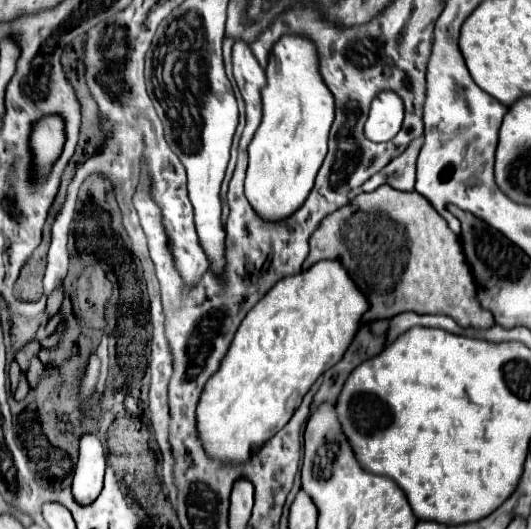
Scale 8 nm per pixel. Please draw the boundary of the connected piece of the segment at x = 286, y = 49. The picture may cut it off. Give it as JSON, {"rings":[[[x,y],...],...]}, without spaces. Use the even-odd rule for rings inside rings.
{"rings":[[[287,33],[273,45],[265,77],[267,85],[261,89],[263,119],[249,143],[245,195],[259,215],[289,217],[307,199],[315,175],[327,155],[335,99],[319,73],[317,47],[305,35]]]}

